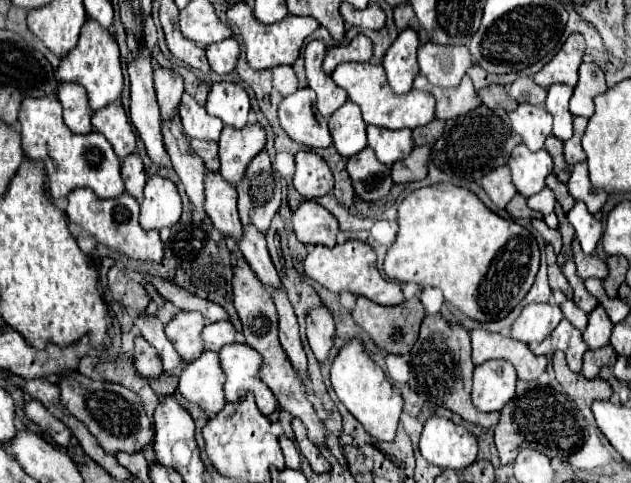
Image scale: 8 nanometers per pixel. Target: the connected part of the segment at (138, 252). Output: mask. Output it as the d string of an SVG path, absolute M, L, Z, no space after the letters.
M77 189L71 191L67 197L69 205L67 205L67 217L81 225L83 231L87 231L97 243L115 249L119 253L123 253L127 259L133 261L155 261L161 263L163 259L163 243L159 239L157 231L143 231L139 225L139 203L123 193L121 197L115 199L97 199L97 195L93 195L93 191L89 189Z

